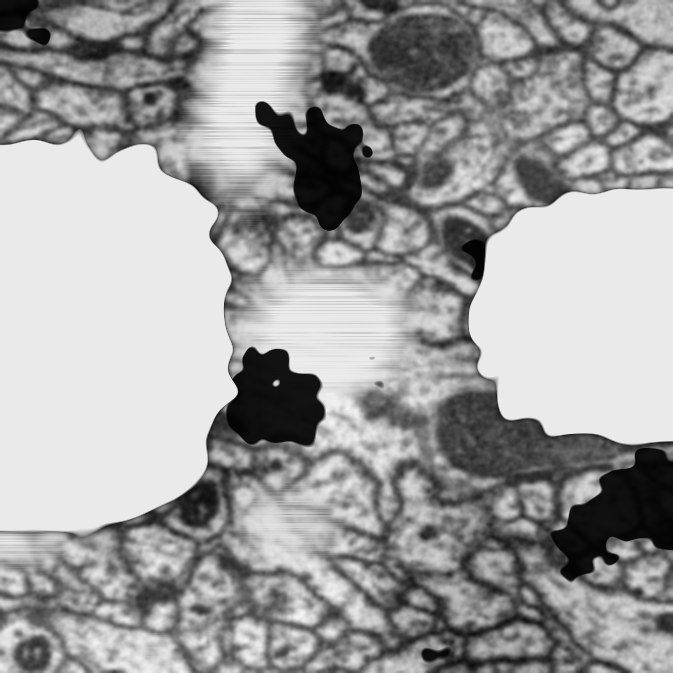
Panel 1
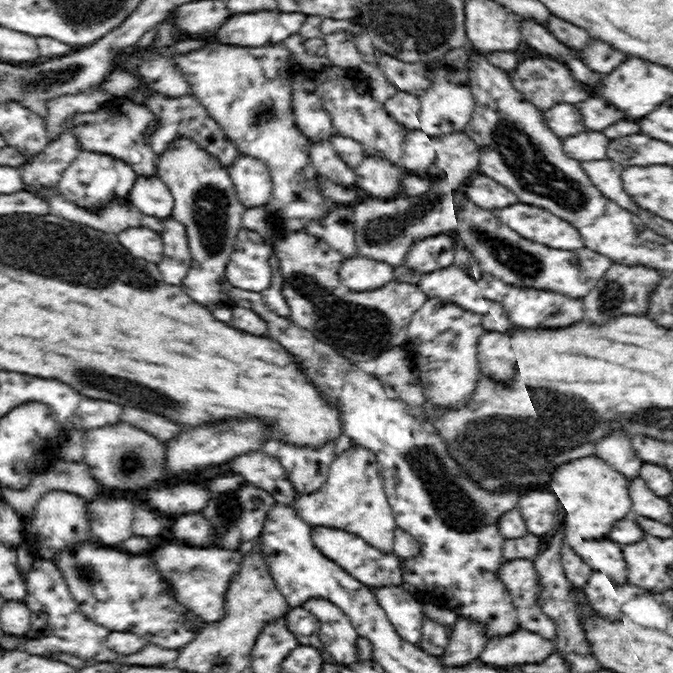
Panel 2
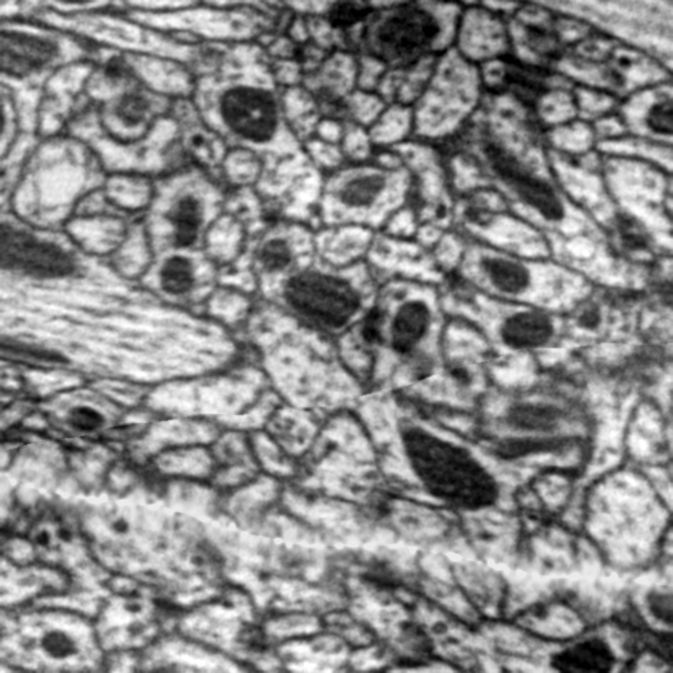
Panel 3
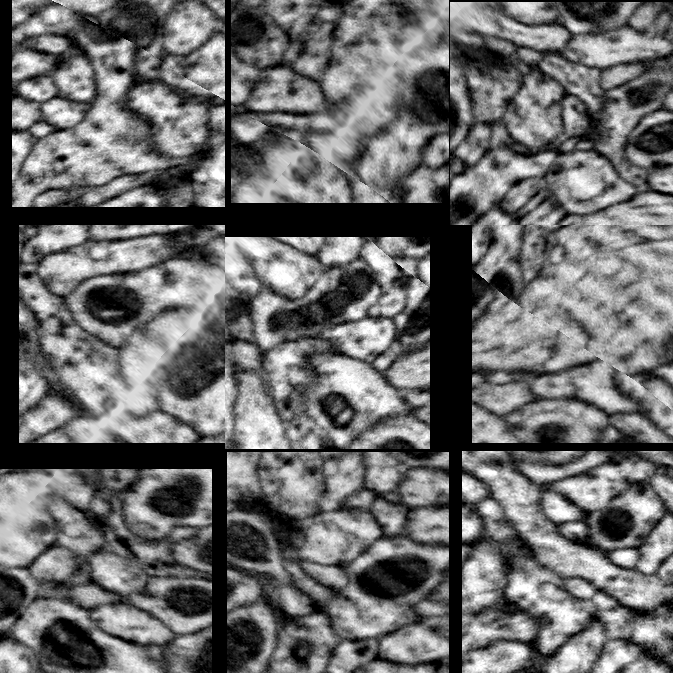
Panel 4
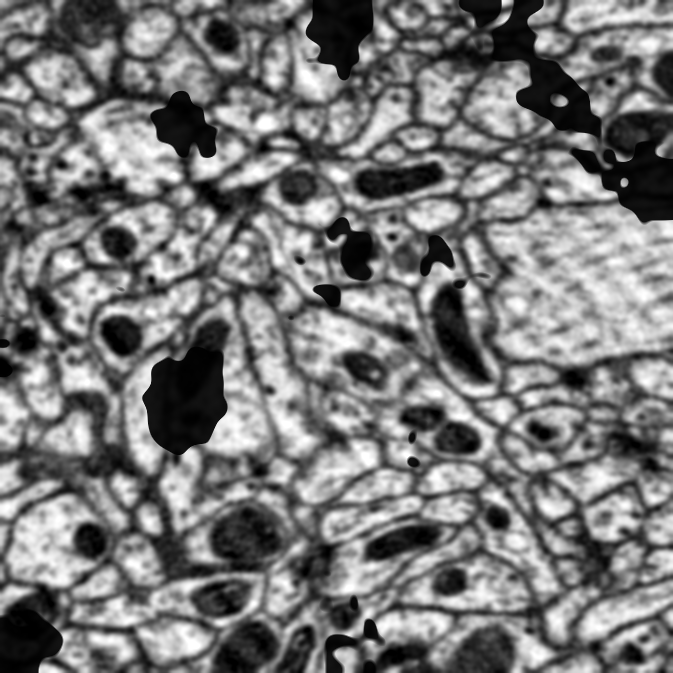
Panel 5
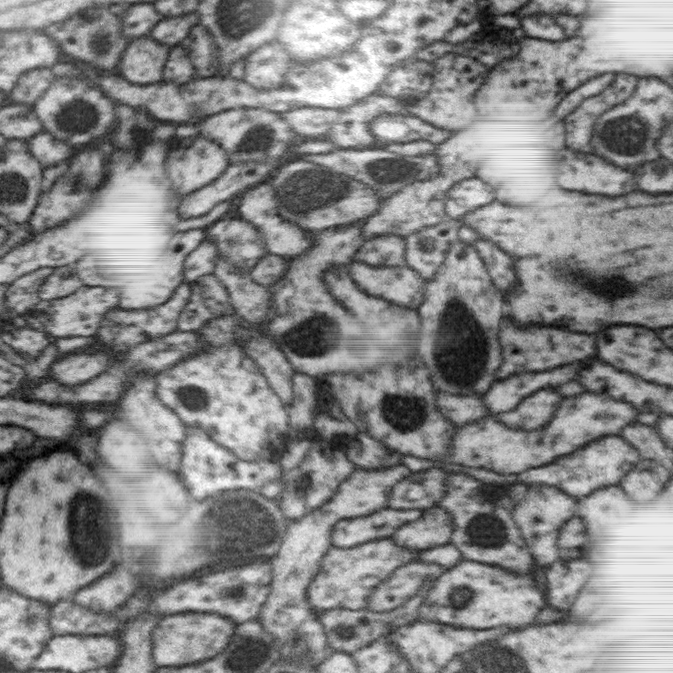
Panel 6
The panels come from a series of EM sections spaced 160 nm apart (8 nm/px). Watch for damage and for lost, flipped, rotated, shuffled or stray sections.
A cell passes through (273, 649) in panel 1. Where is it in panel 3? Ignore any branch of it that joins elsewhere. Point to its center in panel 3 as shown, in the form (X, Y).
(287, 626)

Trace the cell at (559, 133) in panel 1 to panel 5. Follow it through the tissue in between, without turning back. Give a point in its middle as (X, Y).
(57, 76)

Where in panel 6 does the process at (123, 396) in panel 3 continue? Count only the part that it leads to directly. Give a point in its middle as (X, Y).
(461, 411)

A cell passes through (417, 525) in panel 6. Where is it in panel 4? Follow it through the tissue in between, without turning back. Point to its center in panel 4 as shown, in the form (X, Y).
(440, 526)

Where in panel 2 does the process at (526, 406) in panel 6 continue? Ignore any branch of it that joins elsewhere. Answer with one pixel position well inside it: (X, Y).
(121, 455)

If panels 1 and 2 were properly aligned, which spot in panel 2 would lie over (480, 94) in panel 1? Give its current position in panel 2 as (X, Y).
(463, 73)

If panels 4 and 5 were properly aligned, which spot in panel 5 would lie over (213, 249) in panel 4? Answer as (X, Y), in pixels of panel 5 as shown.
(191, 272)

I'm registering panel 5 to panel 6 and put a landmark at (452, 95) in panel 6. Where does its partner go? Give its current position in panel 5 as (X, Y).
(425, 97)

